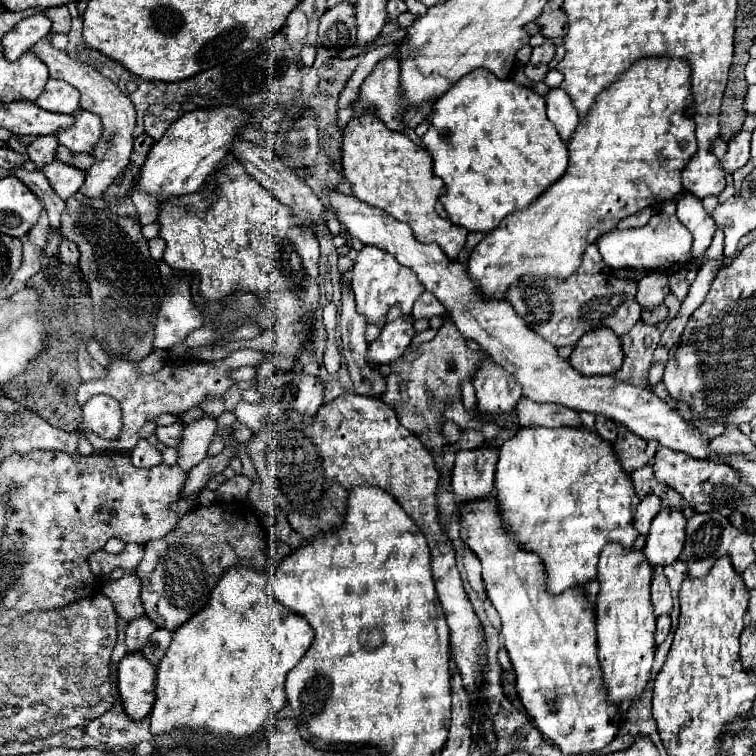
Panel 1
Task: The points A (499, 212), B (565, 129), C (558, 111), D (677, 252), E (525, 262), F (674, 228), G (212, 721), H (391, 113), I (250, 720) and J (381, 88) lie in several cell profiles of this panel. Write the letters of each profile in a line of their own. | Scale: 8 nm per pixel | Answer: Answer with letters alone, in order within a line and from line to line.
A
B C
D F
E
G I
H J

